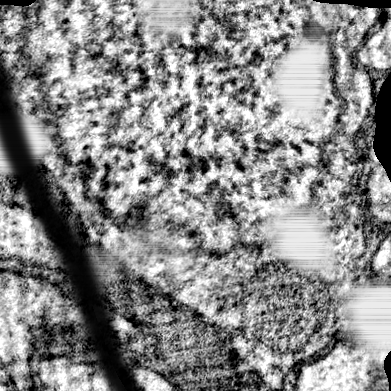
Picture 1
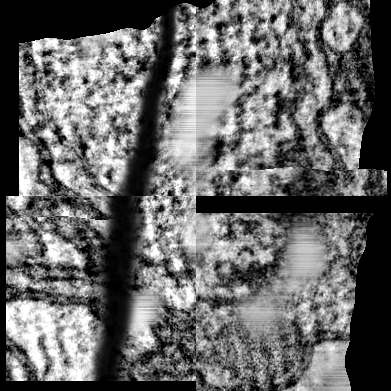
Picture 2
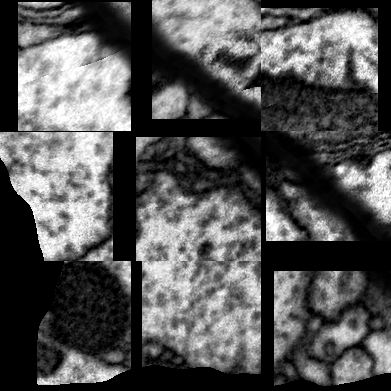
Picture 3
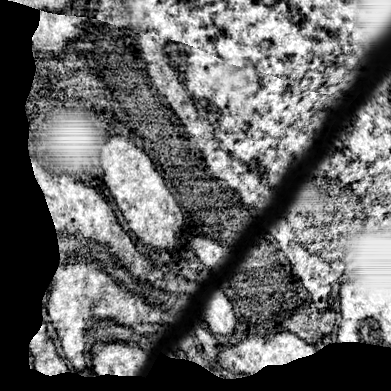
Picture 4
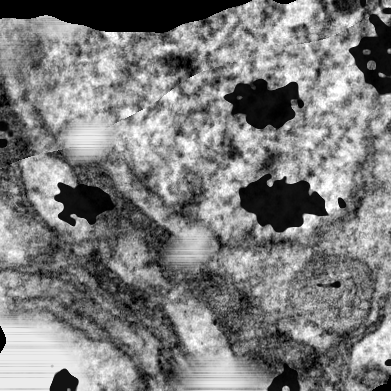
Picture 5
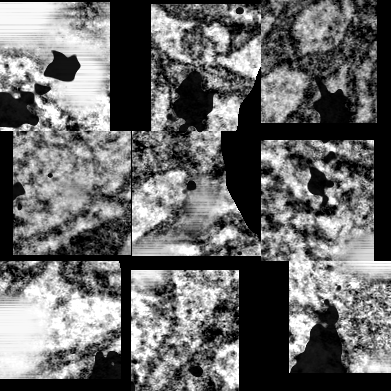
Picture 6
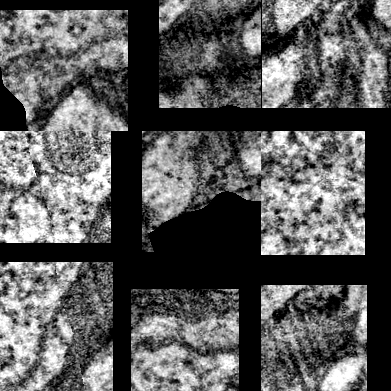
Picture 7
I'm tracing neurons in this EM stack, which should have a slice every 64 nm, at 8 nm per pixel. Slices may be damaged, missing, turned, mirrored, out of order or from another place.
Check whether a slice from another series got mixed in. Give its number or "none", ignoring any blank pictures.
3

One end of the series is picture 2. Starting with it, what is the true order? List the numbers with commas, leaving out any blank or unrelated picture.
2, 6, 5, 1, 4, 7

